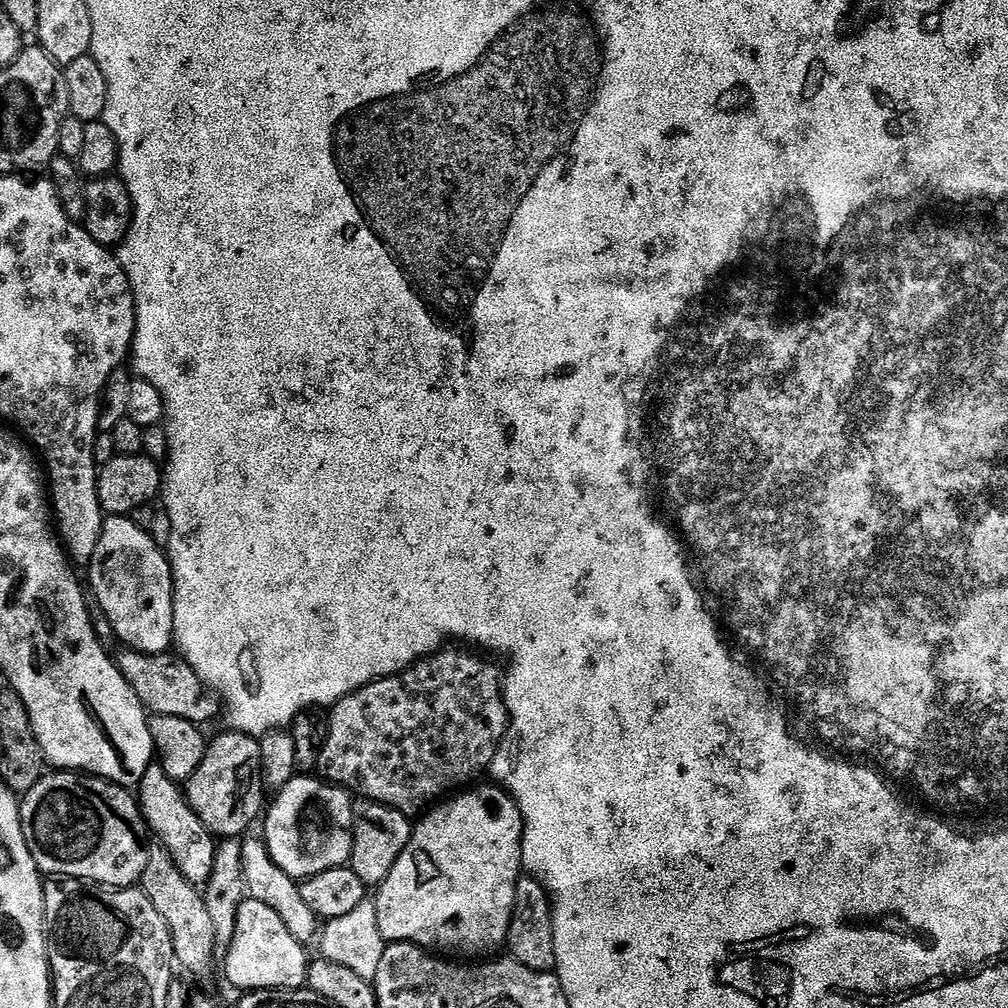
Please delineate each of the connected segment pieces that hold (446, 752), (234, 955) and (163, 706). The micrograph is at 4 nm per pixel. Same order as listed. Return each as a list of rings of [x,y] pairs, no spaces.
[[[448,646],[441,651],[434,652],[425,659],[417,660],[411,668],[397,672],[395,676],[383,676],[381,680],[376,680],[373,684],[358,689],[357,692],[351,692],[349,696],[343,696],[341,700],[337,700],[335,704],[331,705],[328,718],[328,737],[322,746],[322,754],[316,763],[319,775],[329,784],[338,784],[341,788],[347,788],[357,797],[377,800],[380,804],[389,804],[390,807],[405,814],[423,813],[433,802],[471,785],[475,781],[472,780],[475,776],[480,776],[483,772],[485,775],[498,745],[503,742],[505,734],[508,733],[508,707],[504,701],[504,676],[502,675],[501,665],[499,668],[498,665],[483,660],[483,658],[488,658],[477,654],[475,651],[464,650],[468,652],[459,652],[456,648],[459,647]]]
[[[245,898],[240,901],[234,913],[234,927],[231,929],[232,941],[228,944],[228,953],[224,956],[224,976],[240,988],[241,993],[261,990],[300,990],[308,983],[308,965],[310,956],[304,953],[305,945],[290,934],[279,914],[263,901]]]
[[[124,650],[124,653],[118,656],[118,667],[149,713],[186,718],[201,726],[207,726],[216,715],[221,715],[221,701],[200,681],[195,670],[179,655],[148,656],[145,652]]]

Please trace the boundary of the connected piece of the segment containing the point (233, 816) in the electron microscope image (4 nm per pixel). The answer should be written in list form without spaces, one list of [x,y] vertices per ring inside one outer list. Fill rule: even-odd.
[[[227,730],[204,749],[204,757],[186,782],[188,804],[209,832],[217,838],[240,838],[252,823],[261,819],[266,808],[261,741],[244,732]]]

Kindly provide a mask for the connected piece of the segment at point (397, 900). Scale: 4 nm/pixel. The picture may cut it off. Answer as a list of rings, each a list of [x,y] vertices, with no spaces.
[[[477,786],[469,787],[467,790],[445,799],[443,802],[437,803],[435,807],[425,811],[423,815],[415,821],[412,829],[412,837],[406,846],[406,850],[402,850],[402,854],[398,854],[398,862],[394,862],[394,870],[390,870],[388,877],[375,889],[376,896],[374,895],[374,903],[376,913],[378,914],[378,930],[382,934],[385,942],[419,944],[420,947],[425,950],[435,950],[440,954],[451,954],[456,958],[484,958],[492,954],[487,954],[487,952],[492,952],[495,948],[503,949],[505,947],[508,939],[510,918],[514,910],[514,902],[516,901],[516,884],[520,881],[522,875],[522,838],[524,837],[524,823],[522,822],[522,814],[518,810],[514,798],[509,796],[503,788],[499,786],[491,786],[492,788],[476,787]]]

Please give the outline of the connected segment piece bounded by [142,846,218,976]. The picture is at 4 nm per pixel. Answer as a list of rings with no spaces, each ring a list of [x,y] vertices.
[[[156,846],[148,853],[146,870],[142,881],[142,890],[154,902],[154,906],[167,922],[172,935],[172,955],[175,963],[189,968],[196,976],[204,976],[212,968],[212,959],[216,956],[216,917],[208,907],[208,901],[202,895],[201,889],[191,884],[178,870],[178,866],[162,846]]]

